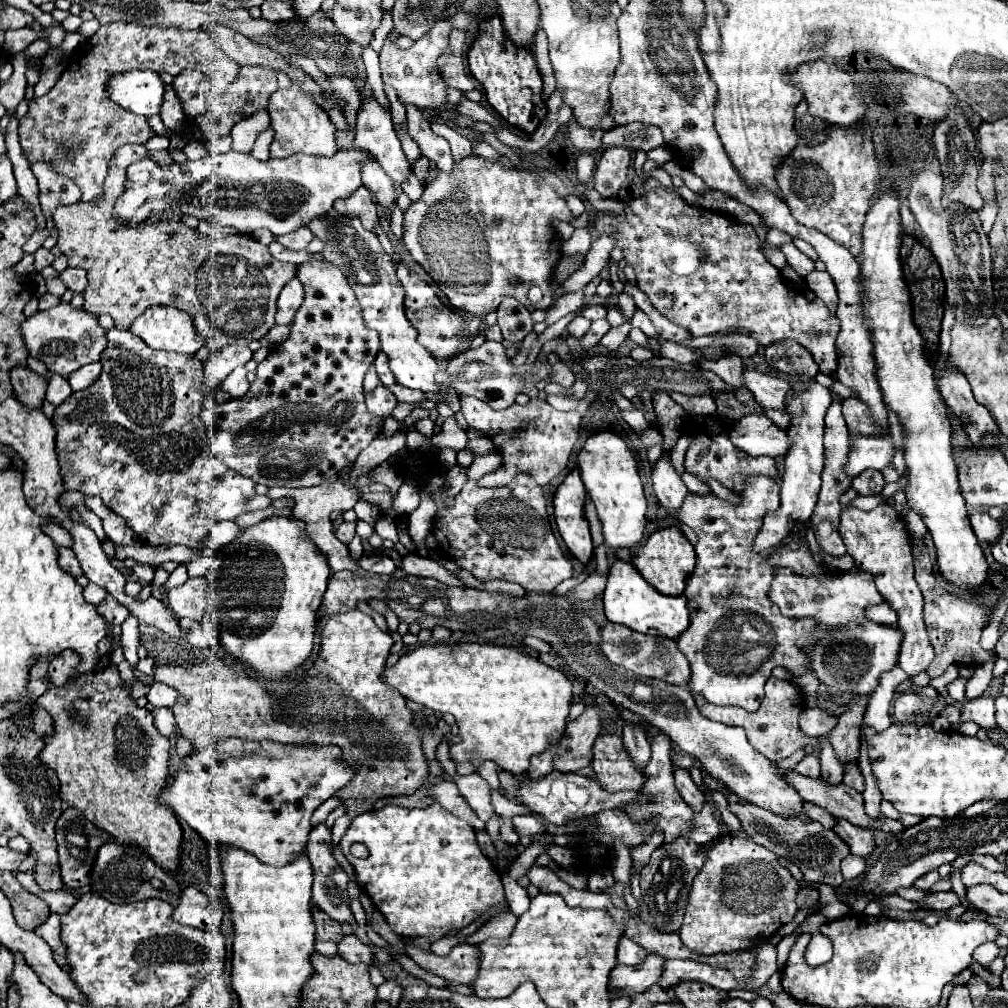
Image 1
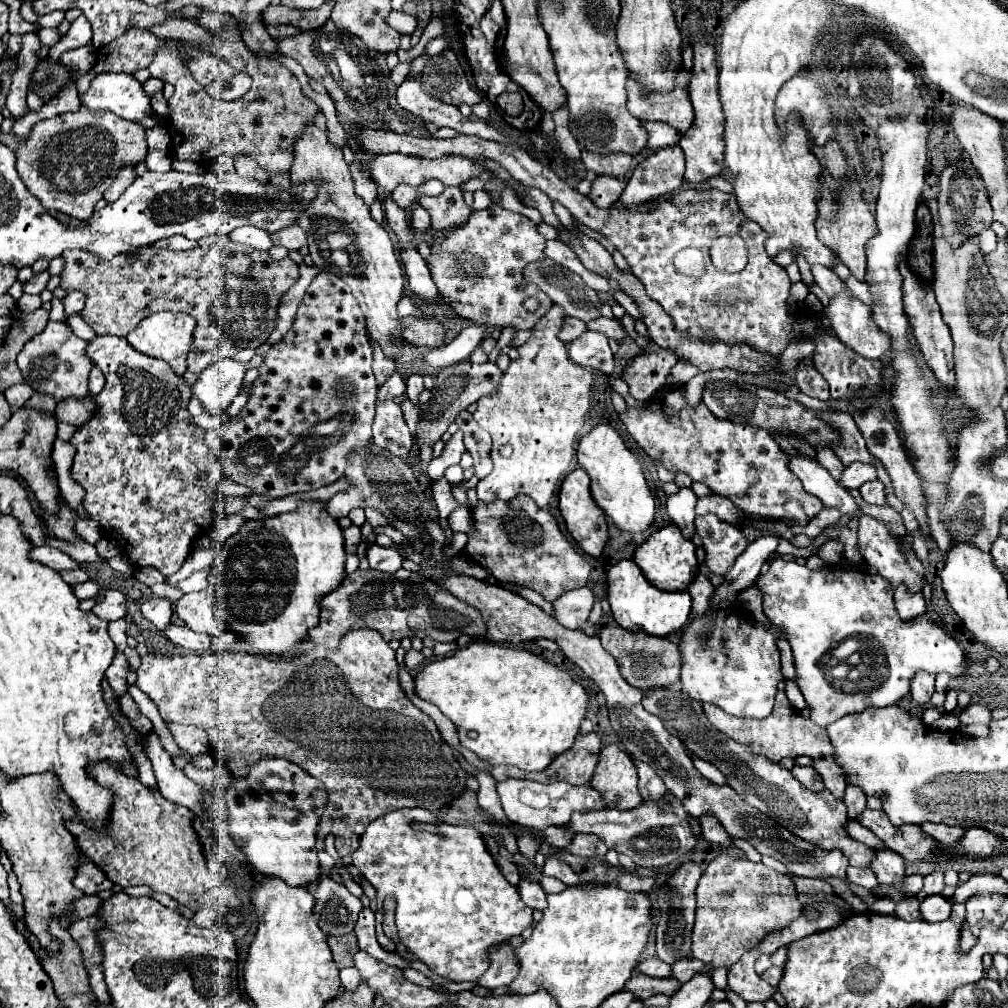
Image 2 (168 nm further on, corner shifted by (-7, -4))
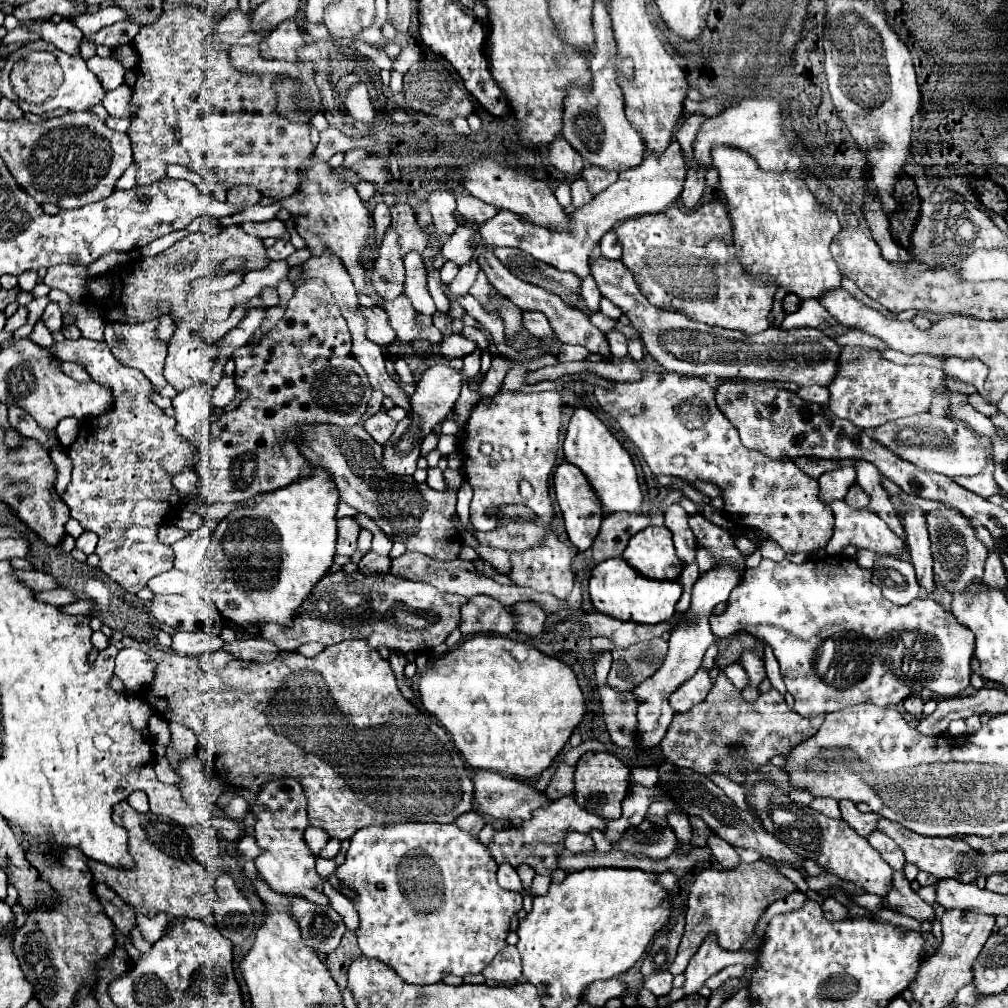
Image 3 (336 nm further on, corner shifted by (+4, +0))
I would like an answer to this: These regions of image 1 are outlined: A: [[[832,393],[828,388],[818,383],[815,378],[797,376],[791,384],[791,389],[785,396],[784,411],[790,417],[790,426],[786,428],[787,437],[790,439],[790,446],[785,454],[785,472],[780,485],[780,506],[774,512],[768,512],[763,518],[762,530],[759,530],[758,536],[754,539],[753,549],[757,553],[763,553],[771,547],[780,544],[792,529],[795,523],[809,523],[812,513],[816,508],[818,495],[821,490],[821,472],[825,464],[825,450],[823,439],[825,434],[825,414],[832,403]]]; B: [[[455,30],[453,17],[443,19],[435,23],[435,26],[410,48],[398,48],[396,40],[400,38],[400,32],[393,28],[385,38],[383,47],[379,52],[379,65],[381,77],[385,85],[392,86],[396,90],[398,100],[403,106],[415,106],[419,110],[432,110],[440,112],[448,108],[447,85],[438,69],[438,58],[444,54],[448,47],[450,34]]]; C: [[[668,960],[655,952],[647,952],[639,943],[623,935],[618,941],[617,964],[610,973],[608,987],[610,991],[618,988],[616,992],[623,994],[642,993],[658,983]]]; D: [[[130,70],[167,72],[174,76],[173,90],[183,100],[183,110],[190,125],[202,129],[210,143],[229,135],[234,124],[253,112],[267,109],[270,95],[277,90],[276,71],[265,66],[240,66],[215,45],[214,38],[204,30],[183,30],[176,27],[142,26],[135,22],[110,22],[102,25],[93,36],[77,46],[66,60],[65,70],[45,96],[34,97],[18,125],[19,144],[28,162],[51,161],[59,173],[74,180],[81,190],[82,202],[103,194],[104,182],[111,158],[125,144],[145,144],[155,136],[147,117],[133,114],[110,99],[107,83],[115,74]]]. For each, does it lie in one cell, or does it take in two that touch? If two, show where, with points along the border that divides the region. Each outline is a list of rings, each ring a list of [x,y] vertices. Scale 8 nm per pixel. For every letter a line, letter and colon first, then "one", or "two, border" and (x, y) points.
A: one
B: one
C: two, border (649, 953), (639, 964), (617, 963)
D: two, border (241, 67), (235, 78), (222, 90), (199, 69), (193, 67), (184, 69), (175, 77)

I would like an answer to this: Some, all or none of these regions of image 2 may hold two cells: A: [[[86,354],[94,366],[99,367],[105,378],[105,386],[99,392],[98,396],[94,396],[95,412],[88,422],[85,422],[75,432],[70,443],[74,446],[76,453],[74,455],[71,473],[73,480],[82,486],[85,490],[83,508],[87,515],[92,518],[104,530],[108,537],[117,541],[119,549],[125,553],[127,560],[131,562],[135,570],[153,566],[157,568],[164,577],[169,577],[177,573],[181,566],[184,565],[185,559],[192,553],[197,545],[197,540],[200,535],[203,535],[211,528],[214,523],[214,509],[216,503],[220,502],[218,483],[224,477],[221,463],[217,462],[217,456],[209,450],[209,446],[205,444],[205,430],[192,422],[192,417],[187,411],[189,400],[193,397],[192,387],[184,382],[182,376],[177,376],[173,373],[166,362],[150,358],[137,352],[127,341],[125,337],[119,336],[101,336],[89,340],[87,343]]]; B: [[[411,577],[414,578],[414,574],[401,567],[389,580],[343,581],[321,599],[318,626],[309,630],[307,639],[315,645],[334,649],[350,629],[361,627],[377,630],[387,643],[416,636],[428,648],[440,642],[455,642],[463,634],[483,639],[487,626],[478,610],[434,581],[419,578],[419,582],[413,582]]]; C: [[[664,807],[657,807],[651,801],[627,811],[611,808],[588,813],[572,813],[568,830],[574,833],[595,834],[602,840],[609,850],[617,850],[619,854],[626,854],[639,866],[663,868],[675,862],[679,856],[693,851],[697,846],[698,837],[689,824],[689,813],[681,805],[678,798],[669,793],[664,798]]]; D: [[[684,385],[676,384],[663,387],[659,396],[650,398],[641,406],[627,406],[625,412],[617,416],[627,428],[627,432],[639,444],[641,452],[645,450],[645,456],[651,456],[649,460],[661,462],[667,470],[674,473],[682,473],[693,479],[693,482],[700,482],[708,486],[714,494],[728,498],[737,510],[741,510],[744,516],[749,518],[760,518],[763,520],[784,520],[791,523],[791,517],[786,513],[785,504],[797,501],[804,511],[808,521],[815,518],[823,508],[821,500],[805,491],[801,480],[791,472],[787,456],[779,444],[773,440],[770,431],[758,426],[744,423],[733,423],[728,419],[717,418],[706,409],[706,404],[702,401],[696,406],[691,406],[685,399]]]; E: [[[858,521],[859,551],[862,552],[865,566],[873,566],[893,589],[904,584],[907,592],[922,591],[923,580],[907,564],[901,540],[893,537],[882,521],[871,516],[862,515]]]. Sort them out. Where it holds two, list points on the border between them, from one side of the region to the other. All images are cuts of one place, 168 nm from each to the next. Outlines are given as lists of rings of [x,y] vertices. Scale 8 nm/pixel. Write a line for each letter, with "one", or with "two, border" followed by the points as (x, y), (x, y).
A: one
B: one
C: one
D: one
E: one

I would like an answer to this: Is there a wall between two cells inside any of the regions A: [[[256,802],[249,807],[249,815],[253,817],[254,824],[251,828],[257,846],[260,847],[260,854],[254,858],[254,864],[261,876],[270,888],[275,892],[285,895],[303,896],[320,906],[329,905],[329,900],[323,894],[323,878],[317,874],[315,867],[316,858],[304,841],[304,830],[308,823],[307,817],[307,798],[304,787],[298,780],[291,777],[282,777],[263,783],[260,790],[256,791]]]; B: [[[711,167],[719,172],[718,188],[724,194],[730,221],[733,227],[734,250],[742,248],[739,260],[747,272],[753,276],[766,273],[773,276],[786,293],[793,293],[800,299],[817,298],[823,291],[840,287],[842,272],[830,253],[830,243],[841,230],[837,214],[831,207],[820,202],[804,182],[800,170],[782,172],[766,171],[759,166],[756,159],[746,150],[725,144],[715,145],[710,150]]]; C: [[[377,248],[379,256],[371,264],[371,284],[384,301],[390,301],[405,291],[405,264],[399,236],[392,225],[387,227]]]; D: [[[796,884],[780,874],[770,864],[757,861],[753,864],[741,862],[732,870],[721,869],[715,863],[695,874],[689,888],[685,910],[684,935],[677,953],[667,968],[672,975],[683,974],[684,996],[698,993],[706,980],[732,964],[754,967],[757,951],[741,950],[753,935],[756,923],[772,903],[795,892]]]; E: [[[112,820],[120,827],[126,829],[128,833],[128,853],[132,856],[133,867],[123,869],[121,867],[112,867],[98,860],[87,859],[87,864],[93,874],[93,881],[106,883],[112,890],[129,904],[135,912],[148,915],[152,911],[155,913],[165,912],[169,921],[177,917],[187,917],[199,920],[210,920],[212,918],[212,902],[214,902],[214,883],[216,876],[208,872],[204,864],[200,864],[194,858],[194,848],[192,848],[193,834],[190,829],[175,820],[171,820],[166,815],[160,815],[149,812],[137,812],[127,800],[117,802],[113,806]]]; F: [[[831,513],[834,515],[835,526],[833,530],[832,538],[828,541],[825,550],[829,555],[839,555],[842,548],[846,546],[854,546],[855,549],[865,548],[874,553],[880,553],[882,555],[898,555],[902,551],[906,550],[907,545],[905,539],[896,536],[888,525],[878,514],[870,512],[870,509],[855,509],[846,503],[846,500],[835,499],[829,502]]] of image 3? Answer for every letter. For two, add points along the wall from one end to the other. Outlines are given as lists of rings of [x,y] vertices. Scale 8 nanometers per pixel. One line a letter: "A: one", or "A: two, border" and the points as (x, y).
A: one
B: one
C: one
D: two, border (740, 950), (726, 950), (712, 936), (709, 936), (687, 962), (683, 973)
E: one
F: one

